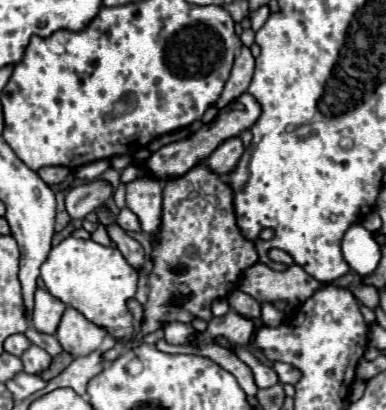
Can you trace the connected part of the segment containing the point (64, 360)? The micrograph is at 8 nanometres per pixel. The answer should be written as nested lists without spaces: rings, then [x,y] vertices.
[[[62,351],[60,355],[56,355],[54,359],[52,359],[52,365],[44,371],[44,373],[40,373],[40,377],[44,379],[44,381],[48,381],[48,379],[52,379],[52,377],[56,377],[60,371],[64,371],[70,363],[72,363],[72,355],[70,353],[66,353],[66,351]]]

